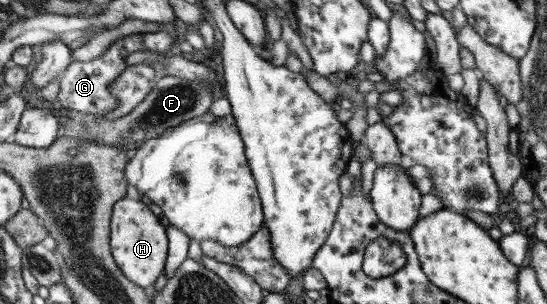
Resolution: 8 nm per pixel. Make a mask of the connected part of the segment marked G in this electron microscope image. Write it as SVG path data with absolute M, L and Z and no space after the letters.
M166 31L155 33L134 33L132 35L118 38L99 57L90 61L72 61L60 81L58 92L59 102L63 112L72 109L82 114L98 114L104 116L108 111L116 109L120 100L110 94L110 83L122 75L122 71L128 67L126 57L138 51L166 52L172 48L176 40Z

